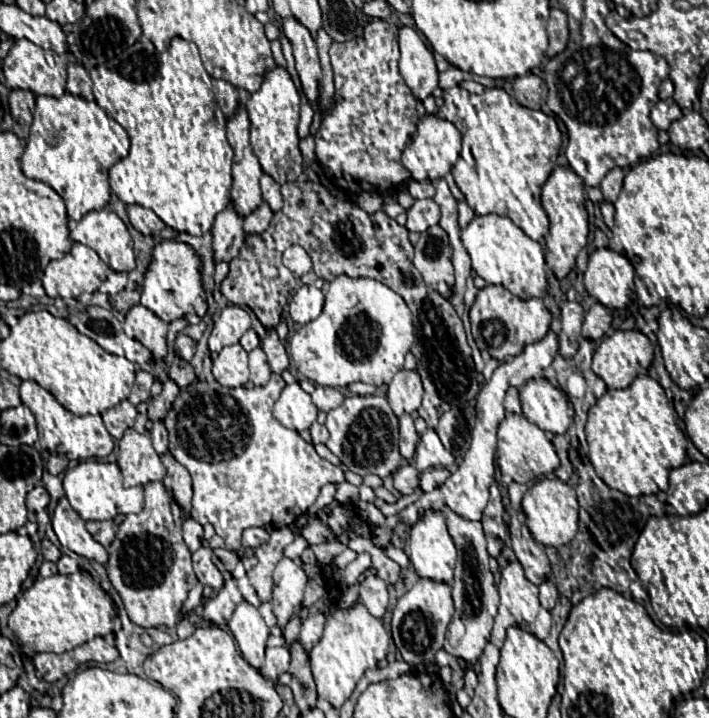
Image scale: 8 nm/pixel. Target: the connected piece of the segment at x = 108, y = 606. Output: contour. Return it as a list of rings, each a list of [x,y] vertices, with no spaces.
[[[83,570],[64,576],[54,574],[50,578],[38,578],[18,600],[18,606],[8,618],[10,630],[16,638],[30,646],[34,652],[68,652],[96,636],[108,636],[114,630],[116,606],[112,610],[112,598],[102,590],[98,582]]]

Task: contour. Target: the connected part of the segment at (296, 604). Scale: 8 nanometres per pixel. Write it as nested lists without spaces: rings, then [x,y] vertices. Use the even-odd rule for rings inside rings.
[[[282,558],[276,564],[272,606],[280,628],[286,628],[286,624],[298,616],[306,584],[308,576],[296,562],[292,562],[290,558]]]

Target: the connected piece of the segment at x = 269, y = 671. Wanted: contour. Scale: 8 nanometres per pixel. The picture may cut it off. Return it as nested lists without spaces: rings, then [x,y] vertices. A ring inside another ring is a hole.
[[[266,648],[266,666],[264,674],[268,680],[276,680],[280,674],[284,674],[290,666],[290,652],[282,648]]]

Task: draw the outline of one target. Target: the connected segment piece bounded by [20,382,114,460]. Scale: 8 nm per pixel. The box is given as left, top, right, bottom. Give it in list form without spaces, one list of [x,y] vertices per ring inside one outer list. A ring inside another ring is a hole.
[[[22,382],[20,386],[22,404],[26,404],[36,416],[40,446],[50,454],[64,454],[68,460],[86,460],[86,458],[106,458],[114,450],[114,438],[104,428],[100,416],[74,416],[64,410],[56,398],[38,386],[36,382]]]

